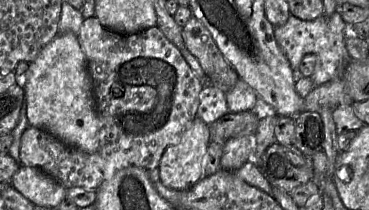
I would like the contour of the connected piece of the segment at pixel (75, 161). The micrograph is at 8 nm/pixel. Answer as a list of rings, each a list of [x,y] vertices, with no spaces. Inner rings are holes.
[[[93,16],[84,19],[78,32],[78,41],[85,54],[88,72],[91,80],[92,91],[95,99],[95,108],[99,120],[99,147],[94,153],[87,153],[75,147],[69,146],[48,131],[33,126],[28,126],[21,137],[20,141],[20,160],[22,165],[35,167],[57,180],[66,190],[69,188],[79,187],[86,190],[97,191],[102,183],[110,179],[116,172],[129,166],[136,166],[145,170],[152,170],[158,167],[160,159],[165,150],[176,144],[183,132],[190,123],[196,118],[199,95],[205,82],[198,78],[193,72],[181,51],[175,46],[164,33],[156,26],[147,28],[137,33],[117,33],[105,28],[99,20]]]

